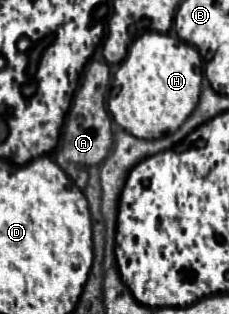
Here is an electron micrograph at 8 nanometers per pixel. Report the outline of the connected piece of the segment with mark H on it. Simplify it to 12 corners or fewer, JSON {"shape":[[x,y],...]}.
{"shape":[[174,34],[134,38],[108,110],[136,138],[172,134],[202,58]]}

